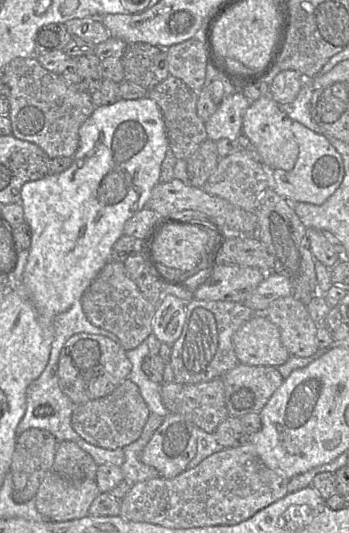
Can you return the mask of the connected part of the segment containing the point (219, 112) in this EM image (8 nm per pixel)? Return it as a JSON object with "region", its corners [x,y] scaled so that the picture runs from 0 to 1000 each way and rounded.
{"region":[[[676,169],[642,184],[625,197],[613,214],[585,231],[596,261],[622,266],[650,259],[679,265],[693,251],[693,221],[719,191]]]}

